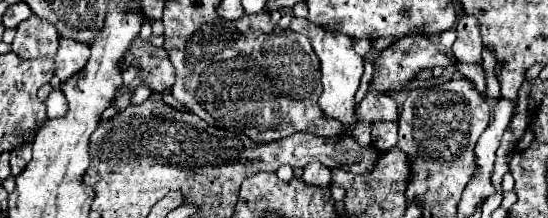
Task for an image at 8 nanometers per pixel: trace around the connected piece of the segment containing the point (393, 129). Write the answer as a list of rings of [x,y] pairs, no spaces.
[[[391,121],[371,123],[371,145],[381,149],[381,153],[395,147],[397,145],[397,123],[391,123]]]

